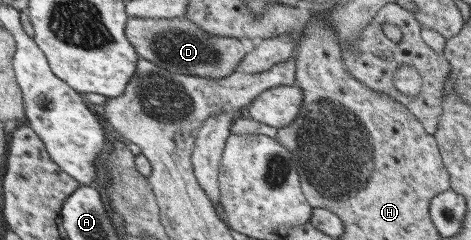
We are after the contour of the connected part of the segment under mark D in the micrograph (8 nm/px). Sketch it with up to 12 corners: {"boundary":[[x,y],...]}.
{"boundary":[[184,16],[130,17],[139,57],[170,73],[223,78],[239,39]]}

